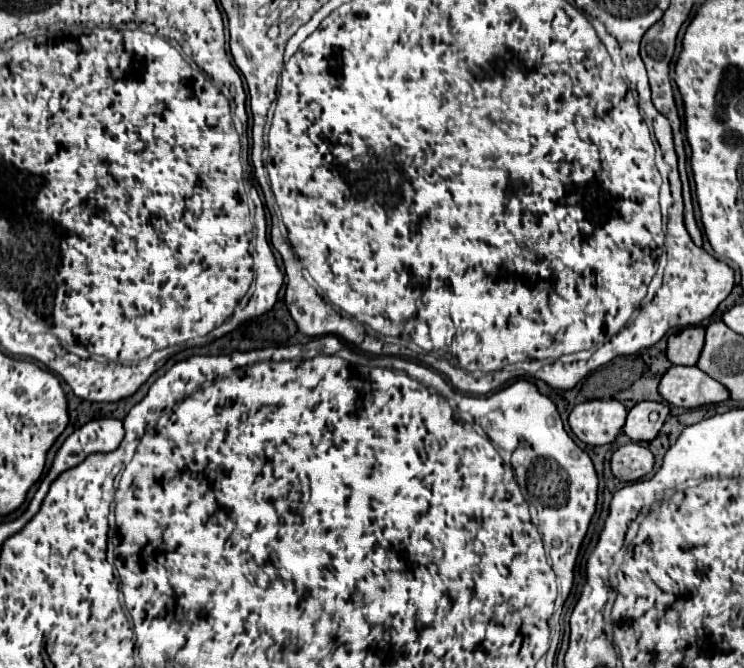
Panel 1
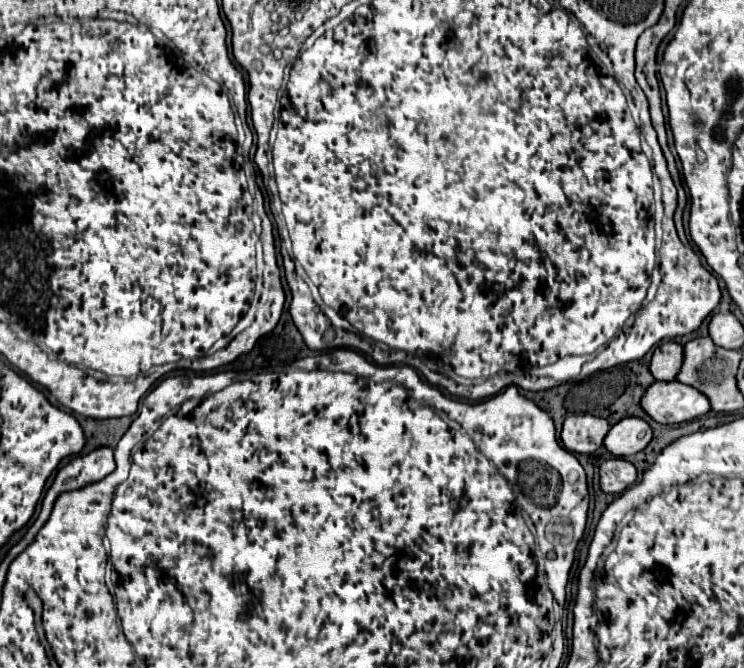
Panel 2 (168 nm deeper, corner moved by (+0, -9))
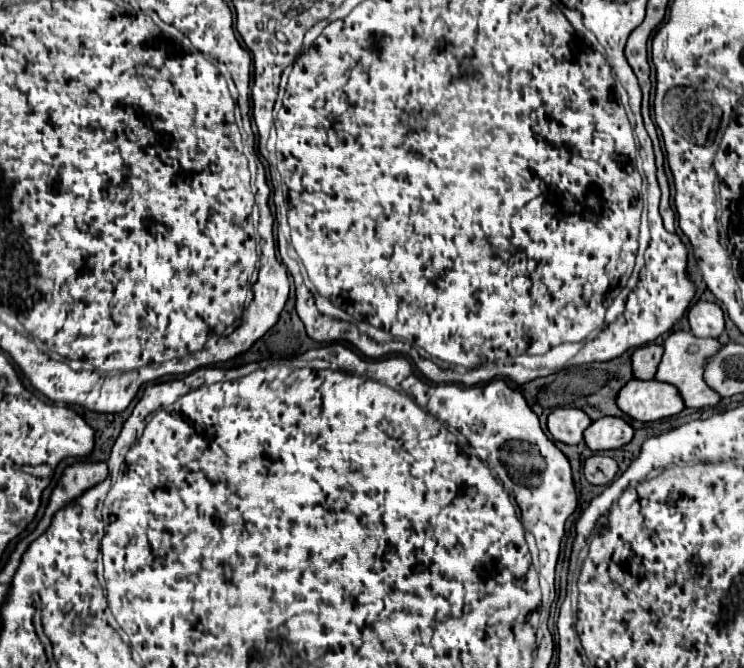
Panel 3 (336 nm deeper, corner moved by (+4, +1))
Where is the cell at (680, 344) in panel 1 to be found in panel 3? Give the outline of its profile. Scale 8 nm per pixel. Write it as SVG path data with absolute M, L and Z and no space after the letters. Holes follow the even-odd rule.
M648 344L638 348L632 354L632 368L634 368L634 378L640 380L652 380L656 376L658 364L662 360L664 354L664 346L660 344Z

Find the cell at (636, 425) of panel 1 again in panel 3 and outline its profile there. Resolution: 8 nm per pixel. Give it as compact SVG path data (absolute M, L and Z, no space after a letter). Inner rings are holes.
M604 416L586 430L584 442L590 450L600 452L600 450L612 450L612 448L622 448L634 438L634 428L630 422L618 416Z

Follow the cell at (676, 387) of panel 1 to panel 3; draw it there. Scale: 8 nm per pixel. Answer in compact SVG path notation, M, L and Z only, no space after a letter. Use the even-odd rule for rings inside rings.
M634 378L618 392L618 406L634 420L652 422L682 412L684 400L678 388L668 382Z

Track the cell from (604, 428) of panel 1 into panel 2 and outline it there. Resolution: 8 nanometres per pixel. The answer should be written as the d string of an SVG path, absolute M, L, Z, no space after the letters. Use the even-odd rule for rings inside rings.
M590 414L568 416L562 424L562 444L566 450L576 454L592 454L602 446L602 440L610 424L604 418Z

